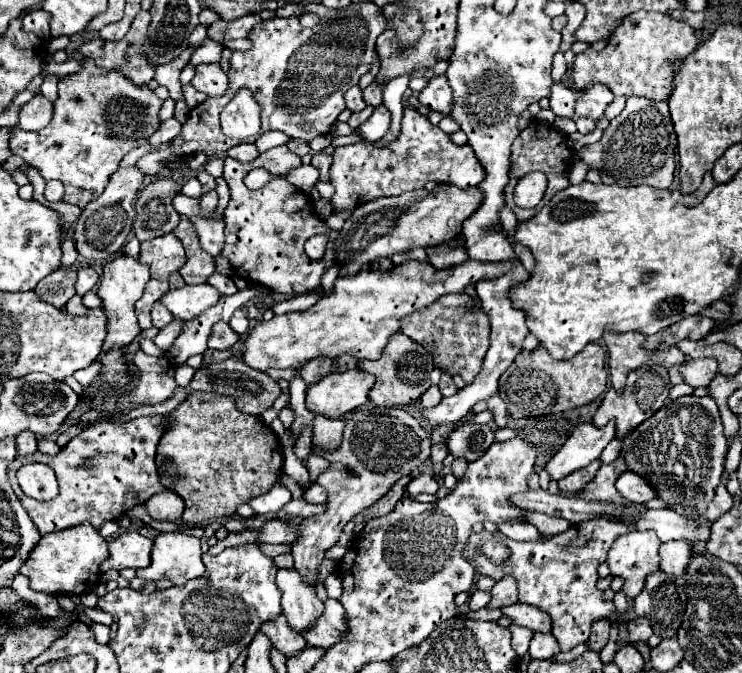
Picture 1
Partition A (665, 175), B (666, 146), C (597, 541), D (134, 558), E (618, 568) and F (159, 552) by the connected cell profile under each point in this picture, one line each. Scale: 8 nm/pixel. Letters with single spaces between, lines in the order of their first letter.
A B
C
D
E
F

